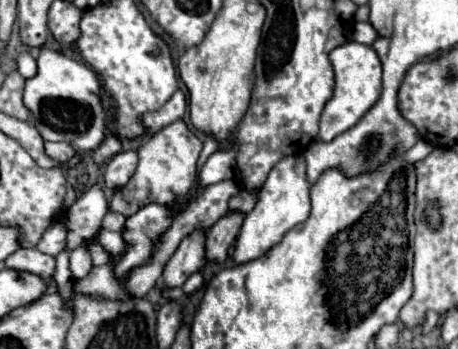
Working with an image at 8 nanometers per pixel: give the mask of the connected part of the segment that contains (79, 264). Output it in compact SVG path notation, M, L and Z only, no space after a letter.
M82 245L82 247L76 247L74 249L74 279L82 279L90 273L92 269L92 261L90 261L90 253L88 249Z

